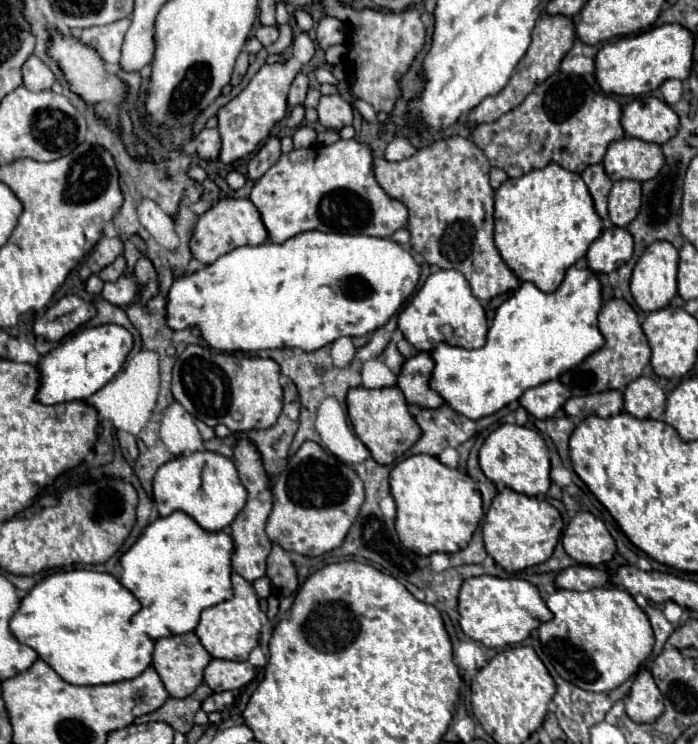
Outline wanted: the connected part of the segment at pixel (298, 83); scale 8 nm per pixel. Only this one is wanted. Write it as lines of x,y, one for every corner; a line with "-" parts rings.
299,72
291,84
291,90
289,90
289,96
287,96
287,102
289,106
299,106
305,102
305,94
307,94
307,76
303,72

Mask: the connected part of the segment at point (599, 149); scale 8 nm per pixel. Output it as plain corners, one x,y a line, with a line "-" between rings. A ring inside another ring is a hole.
555,72
497,122
479,124
471,132
473,142
485,152
491,166
503,168
509,178
519,178
535,168
555,162
581,174
587,166
599,164
607,146
625,136
621,128
621,106
591,88
581,76

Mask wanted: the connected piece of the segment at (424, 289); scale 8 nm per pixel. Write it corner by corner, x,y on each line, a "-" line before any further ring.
435,270
419,288
419,292
399,312
397,318
399,330
419,352
431,352
439,342
445,342
445,334
441,332
441,326
445,324
453,328
453,336
447,338
449,344
463,348
481,348
485,344
485,310
479,304
479,300
471,294
471,286
459,270

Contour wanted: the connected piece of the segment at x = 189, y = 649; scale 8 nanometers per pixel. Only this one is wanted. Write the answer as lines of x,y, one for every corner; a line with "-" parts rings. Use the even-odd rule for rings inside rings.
189,632
189,634
181,634
181,636
159,638
153,648
153,664
151,666
161,676
161,682
167,688
169,696
185,698
185,696
193,694
193,690
203,682
203,670
209,664
209,660
211,660
211,656
203,648
199,638
193,632

